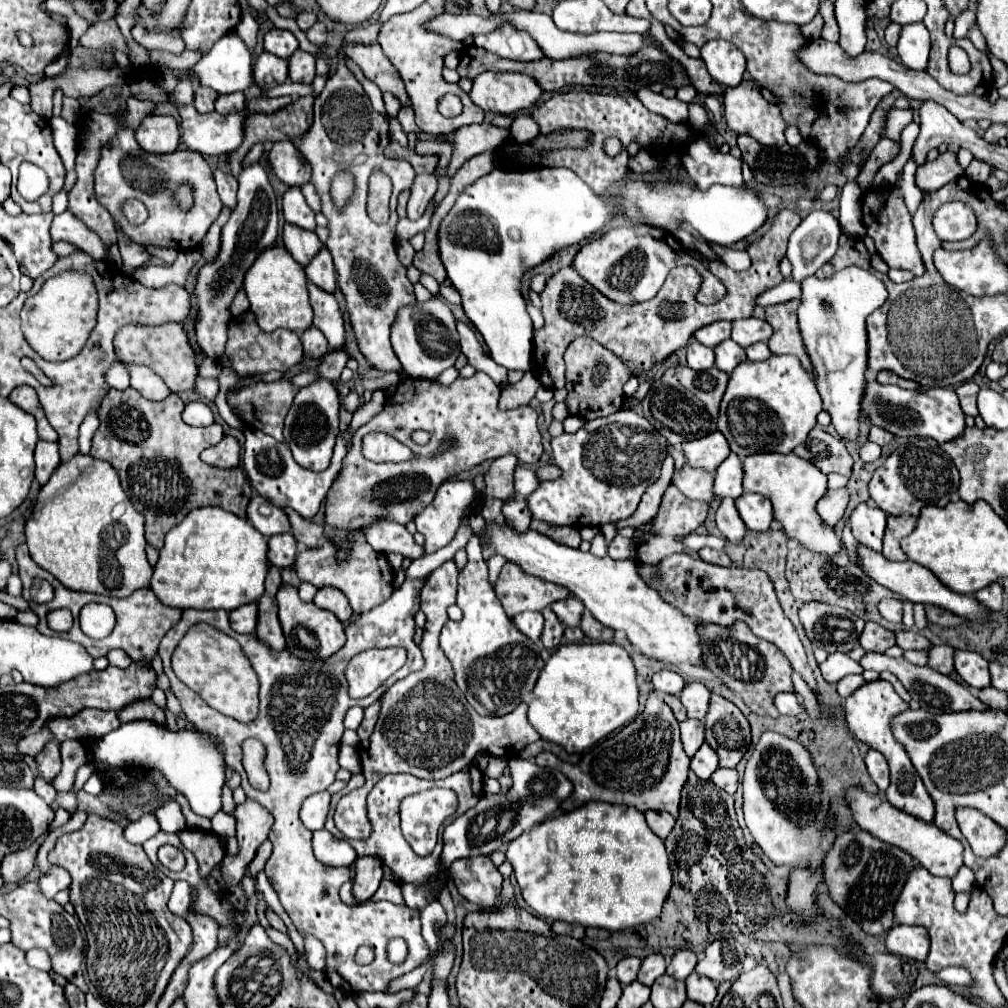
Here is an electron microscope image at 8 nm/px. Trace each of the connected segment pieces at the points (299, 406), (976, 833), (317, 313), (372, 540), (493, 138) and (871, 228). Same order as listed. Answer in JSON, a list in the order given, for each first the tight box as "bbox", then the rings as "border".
[{"bbox":[284,377,340,471],"border":[[[318,377],[314,383],[302,387],[288,411],[286,423],[284,423],[284,439],[290,447],[294,461],[306,469],[312,471],[324,471],[330,465],[334,441],[338,435],[338,419],[340,415],[340,395],[336,387],[326,381],[324,377]]]},{"bbox":[956,809,1006,857],"border":[[[958,809],[956,819],[962,835],[980,857],[998,853],[998,849],[1002,849],[1002,845],[1006,843],[1006,833],[1002,831],[1002,827],[998,827],[992,819],[976,809]]]},{"bbox":[308,281,344,349],"border":[[[308,281],[308,293],[310,303],[314,309],[314,327],[318,327],[324,337],[328,339],[330,347],[338,349],[344,345],[344,319],[338,307],[338,301],[332,293],[326,293],[324,289],[318,289]]]},{"bbox":[366,519,426,559],"border":[[[386,519],[376,521],[366,529],[366,541],[382,555],[398,553],[398,555],[406,555],[408,559],[420,559],[426,555],[424,547],[414,541],[412,533],[408,533],[404,525]]]},{"bbox":[446,123,510,175],"border":[[[490,123],[460,127],[458,133],[454,135],[454,141],[452,141],[454,157],[452,157],[446,173],[454,175],[464,161],[468,161],[470,157],[474,157],[478,153],[498,149],[508,137],[510,137],[508,129],[498,129]]]},{"bbox":[864,183,924,275],"border":[[[894,183],[894,189],[880,189],[880,191],[874,191],[874,193],[868,193],[864,197],[864,227],[866,227],[866,235],[870,235],[876,243],[876,249],[880,253],[880,257],[890,265],[890,267],[896,267],[896,269],[908,269],[912,271],[914,275],[924,275],[924,263],[920,259],[920,251],[916,247],[916,237],[914,237],[914,227],[912,227],[912,221],[910,221],[910,215],[908,215],[908,209],[902,201],[902,195],[898,193],[896,189],[896,183]]]}]

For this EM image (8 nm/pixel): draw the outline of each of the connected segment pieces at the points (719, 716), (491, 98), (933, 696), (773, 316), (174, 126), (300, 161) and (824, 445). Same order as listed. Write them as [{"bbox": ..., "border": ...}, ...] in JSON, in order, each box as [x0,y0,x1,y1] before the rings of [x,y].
[{"bbox":[706,695,750,767],"border":[[[712,695],[706,715],[706,743],[718,753],[720,767],[736,767],[750,747],[750,723],[728,699]]]},{"bbox":[470,73,542,115],"border":[[[480,73],[470,91],[470,99],[484,111],[508,115],[536,105],[542,95],[540,85],[524,73]]]},{"bbox":[860,653,986,713],"border":[[[866,653],[866,657],[860,659],[860,665],[864,669],[872,669],[878,673],[882,673],[882,671],[894,673],[900,679],[900,683],[906,687],[906,691],[912,695],[912,699],[916,699],[920,703],[920,709],[924,709],[924,711],[948,713],[948,711],[966,711],[966,709],[978,709],[978,711],[986,709],[986,705],[982,705],[982,701],[978,701],[978,697],[974,693],[970,693],[966,685],[960,685],[954,679],[950,679],[950,677],[946,677],[930,667],[912,665],[904,657],[892,659],[892,657],[886,657],[882,653]]]},{"bbox":[766,299,812,371],"border":[[[798,299],[780,303],[780,305],[770,305],[766,307],[766,321],[772,325],[774,333],[768,341],[768,347],[774,355],[794,355],[800,359],[802,367],[806,371],[812,371],[812,363],[804,351],[798,323],[796,323],[796,309],[798,309]]]},{"bbox":[136,115,178,153],"border":[[[150,115],[136,129],[136,141],[148,153],[172,153],[178,149],[178,139],[178,123],[168,115]]]},{"bbox":[268,141,310,185],"border":[[[290,141],[274,143],[268,153],[268,165],[286,185],[304,185],[310,181],[310,163]]]},{"bbox":[794,427,852,477],"border":[[[814,427],[808,433],[808,439],[794,449],[794,453],[806,461],[814,461],[822,473],[840,473],[850,477],[852,471],[852,457],[846,449],[846,445],[830,435],[824,429]]]}]

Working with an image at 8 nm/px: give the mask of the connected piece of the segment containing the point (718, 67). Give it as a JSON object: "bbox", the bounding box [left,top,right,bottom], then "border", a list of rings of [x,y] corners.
{"bbox":[702,39,746,87],"border":[[[722,39],[708,41],[702,49],[702,61],[708,67],[708,73],[724,87],[736,87],[746,71],[746,59],[742,51]]]}

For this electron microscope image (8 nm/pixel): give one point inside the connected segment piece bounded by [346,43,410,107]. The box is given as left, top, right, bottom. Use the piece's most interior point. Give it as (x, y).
(375, 65)

